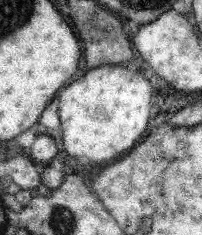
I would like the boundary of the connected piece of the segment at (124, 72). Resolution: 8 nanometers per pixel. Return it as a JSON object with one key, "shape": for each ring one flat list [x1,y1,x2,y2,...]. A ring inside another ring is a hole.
{"shape":[[106,65,91,69,81,81,75,81,61,93,59,101,59,117,65,151,69,156,80,159,86,157,90,165,98,165,101,161,111,161,121,155,125,155,129,149,135,147,135,143,145,133,149,119,151,119,151,97,153,87,141,73,131,73,129,69]]}

